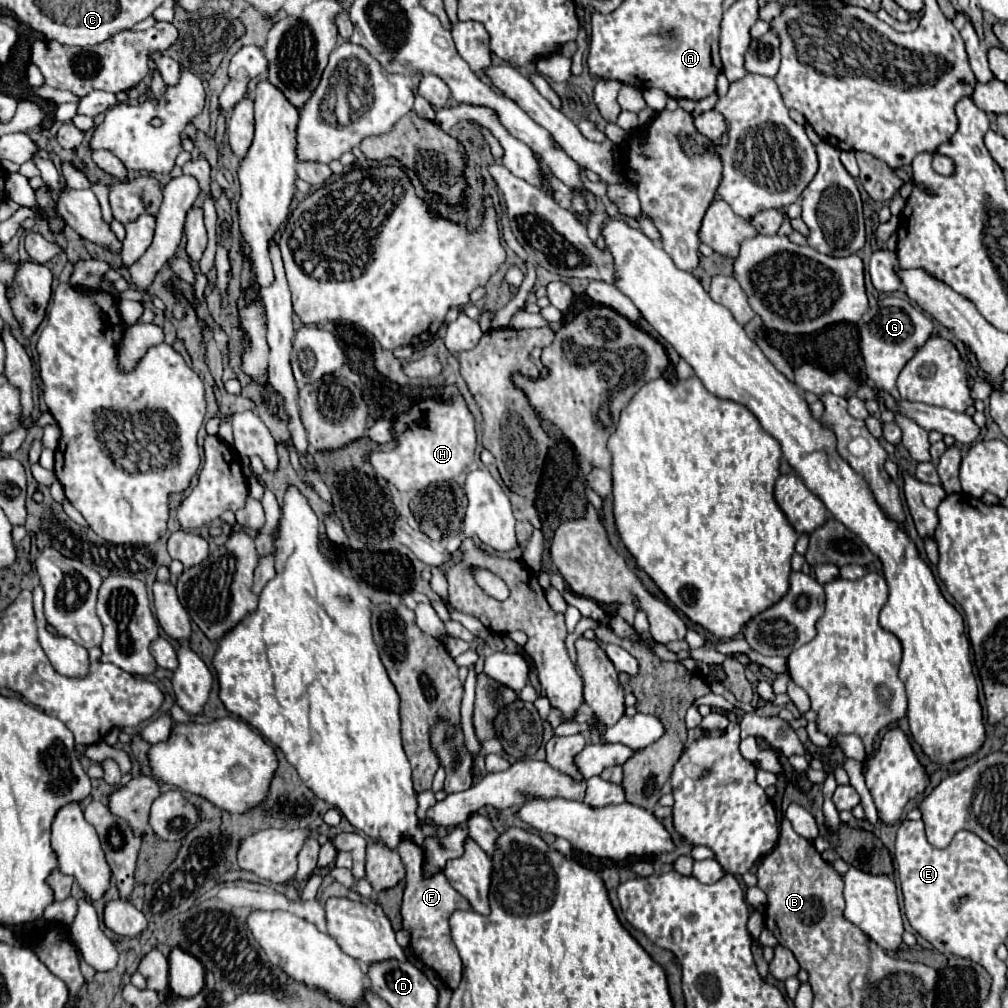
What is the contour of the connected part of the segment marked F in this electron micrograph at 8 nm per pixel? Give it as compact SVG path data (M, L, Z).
M402 843L398 847L398 855L402 857L402 863L406 867L406 889L404 889L404 903L402 903L402 921L404 929L410 933L410 947L414 955L428 967L438 973L438 977L446 983L446 987L456 989L462 981L462 961L458 957L458 951L450 939L448 919L456 909L470 909L468 899L464 899L446 879L446 875L434 873L430 877L424 875L424 853L420 847L414 847L414 843Z

